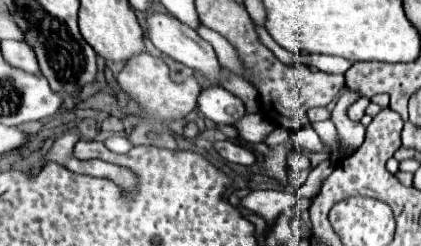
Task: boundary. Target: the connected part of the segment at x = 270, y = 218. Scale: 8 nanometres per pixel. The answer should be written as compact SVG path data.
M256 190L242 200L242 206L260 214L268 222L268 226L274 228L278 214L296 202L298 202L298 194L280 192L280 190Z

